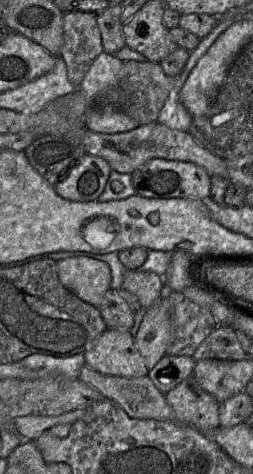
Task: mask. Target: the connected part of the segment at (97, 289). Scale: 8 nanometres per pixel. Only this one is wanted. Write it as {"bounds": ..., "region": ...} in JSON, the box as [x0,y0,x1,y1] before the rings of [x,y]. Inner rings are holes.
{"bounds":[57,256,111,308],"region":[[[82,256],[59,260],[57,273],[65,288],[97,308],[105,293],[111,288],[110,267],[94,258]]]}

